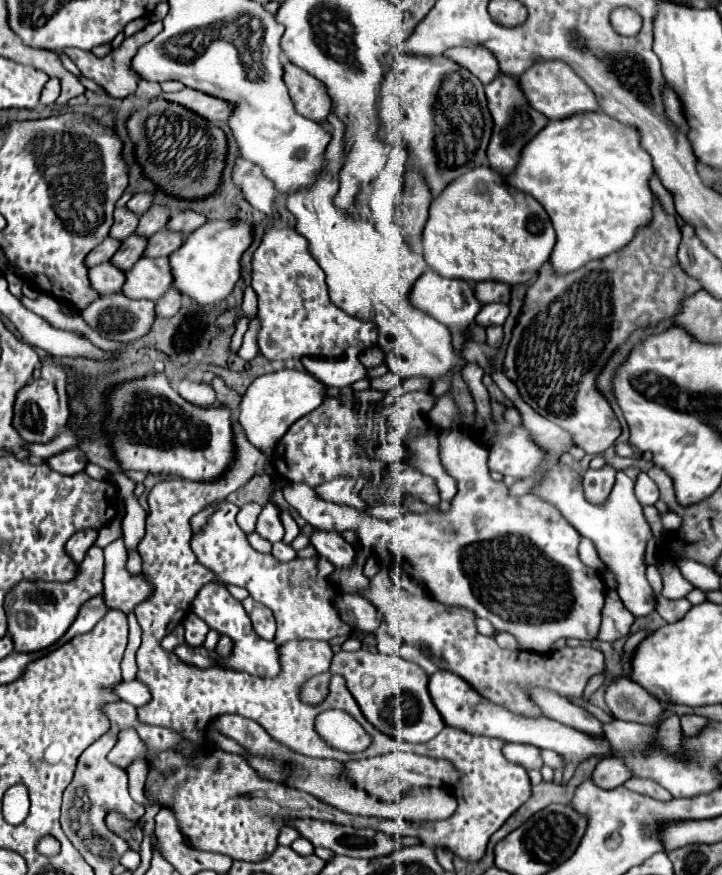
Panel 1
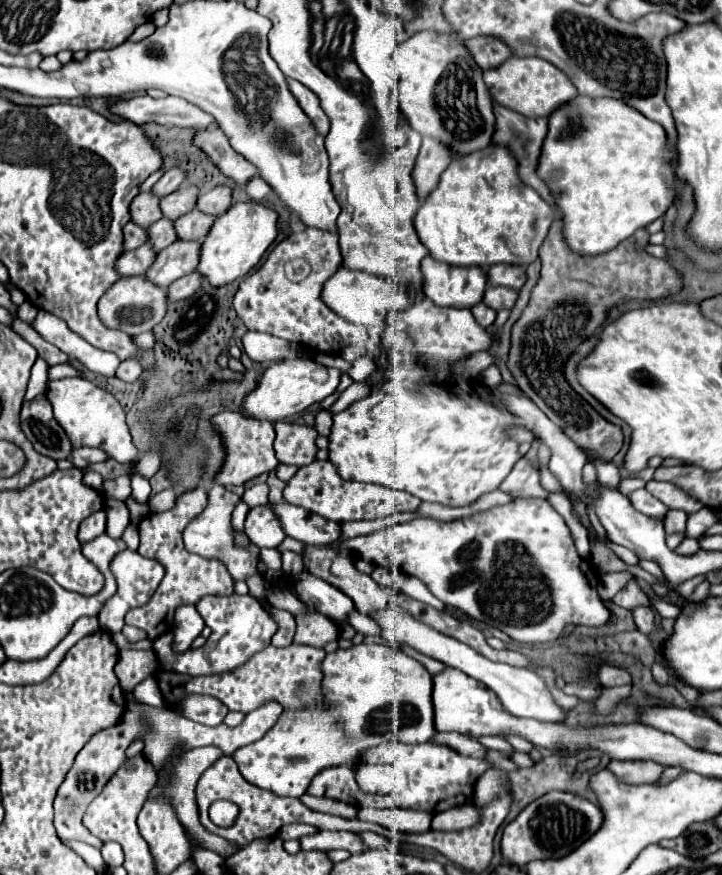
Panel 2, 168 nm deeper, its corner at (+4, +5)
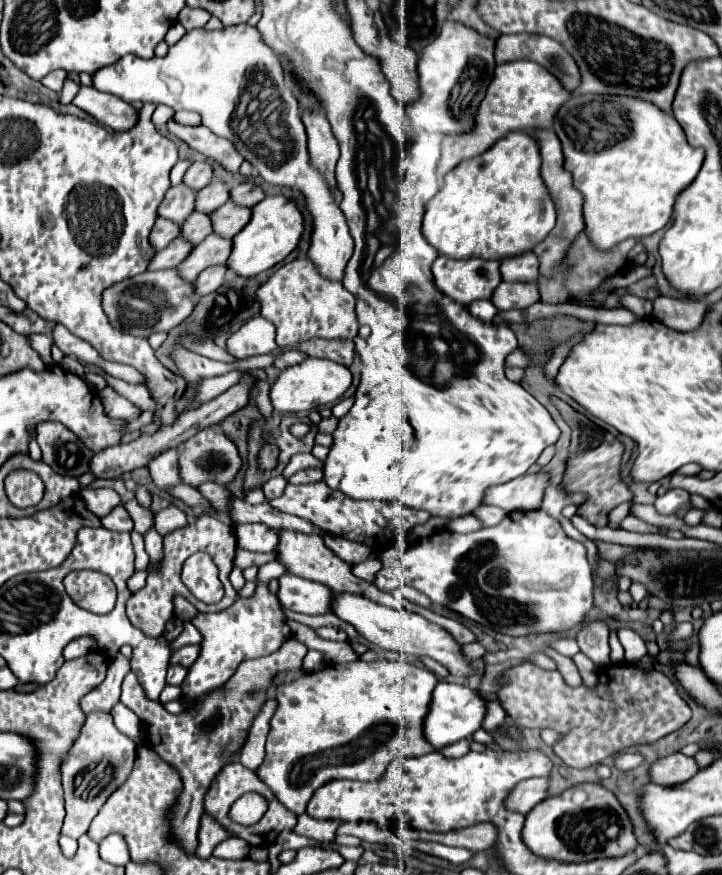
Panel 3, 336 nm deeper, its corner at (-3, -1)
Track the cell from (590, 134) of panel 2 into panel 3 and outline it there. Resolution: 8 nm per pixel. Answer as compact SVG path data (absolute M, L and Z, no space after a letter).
M572 97L556 113L554 131L562 141L564 169L572 173L574 187L584 195L584 231L590 243L600 251L608 251L628 237L642 239L662 229L672 217L678 193L696 179L704 159L704 151L688 145L682 127L672 115L664 115L658 107L652 107L652 103L642 103L642 99L632 97Z

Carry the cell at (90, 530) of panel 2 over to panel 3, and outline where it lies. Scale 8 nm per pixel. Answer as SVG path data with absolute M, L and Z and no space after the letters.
M118 505L112 513L102 517L102 527L108 531L132 531L132 519L124 511L124 507Z

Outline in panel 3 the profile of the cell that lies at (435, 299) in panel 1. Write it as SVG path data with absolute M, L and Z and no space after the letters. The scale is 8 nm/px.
M440 255L432 265L432 273L436 287L464 307L478 299L490 299L502 281L500 263L484 259L468 259L468 263L460 263Z

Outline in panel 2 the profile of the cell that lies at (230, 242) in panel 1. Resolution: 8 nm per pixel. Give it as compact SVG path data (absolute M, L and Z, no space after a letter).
M255 201L247 203L233 203L233 207L219 215L215 225L211 227L209 235L203 241L201 247L201 261L199 271L205 275L205 279L213 287L227 285L243 275L247 275L263 257L263 253L269 249L269 245L277 237L277 217L279 213L271 207L265 207Z

